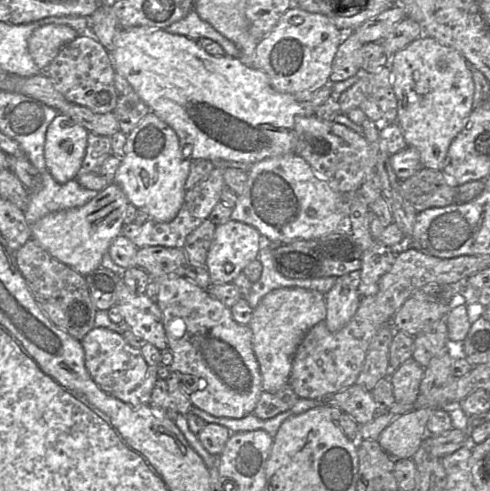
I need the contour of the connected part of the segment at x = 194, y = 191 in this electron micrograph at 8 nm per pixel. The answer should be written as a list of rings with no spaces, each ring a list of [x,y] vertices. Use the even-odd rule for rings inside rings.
[[[215,167],[212,172],[190,190],[186,191],[183,205],[177,216],[168,223],[161,223],[149,219],[143,225],[131,223],[123,225],[121,235],[128,238],[137,248],[162,246],[167,248],[182,248],[186,238],[197,229],[206,219],[217,203],[221,202],[221,193],[226,186],[223,178],[224,169]]]

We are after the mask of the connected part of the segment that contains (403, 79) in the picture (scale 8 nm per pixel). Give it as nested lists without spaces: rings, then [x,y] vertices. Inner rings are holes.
[[[421,36],[418,39],[414,40],[412,43],[410,43],[406,48],[396,52],[393,56],[391,56],[390,60],[386,63],[386,67],[388,67],[392,71],[392,85],[398,103],[396,122],[403,130],[407,146],[414,147],[419,151],[422,168],[442,170],[452,141],[465,128],[470,113],[474,108],[474,80],[467,60],[456,49],[444,46],[434,38],[428,36]]]

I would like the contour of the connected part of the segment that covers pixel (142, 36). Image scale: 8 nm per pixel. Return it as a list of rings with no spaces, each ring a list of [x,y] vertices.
[[[129,27],[121,28],[116,35],[113,48],[110,51],[111,63],[115,72],[127,79],[132,89],[145,102],[150,111],[157,115],[162,121],[167,123],[177,134],[183,153],[191,160],[206,159],[210,161],[226,160],[247,164],[254,164],[266,158],[271,158],[283,154],[294,153],[295,148],[295,122],[300,116],[315,115],[316,109],[332,94],[332,82],[326,84],[316,91],[308,101],[298,101],[291,94],[276,91],[269,80],[267,74],[253,66],[244,64],[239,58],[224,55],[221,57],[208,54],[199,46],[197,41],[186,36],[169,33],[164,29],[156,27]]]

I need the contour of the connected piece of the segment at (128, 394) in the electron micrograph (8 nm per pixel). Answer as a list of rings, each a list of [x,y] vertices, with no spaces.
[[[92,328],[80,342],[85,353],[85,366],[103,391],[131,406],[150,405],[159,378],[157,367],[145,361],[141,350],[131,347],[122,335],[105,328]]]

